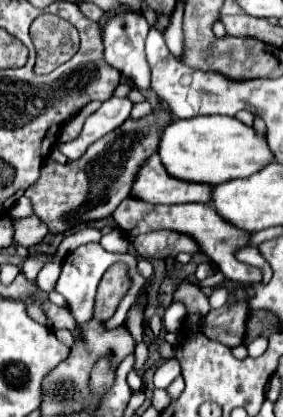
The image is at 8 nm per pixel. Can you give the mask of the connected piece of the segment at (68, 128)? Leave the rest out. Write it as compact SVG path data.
M95 103L90 105L90 109L89 105L85 106L82 111L76 115L76 119L74 119L74 121L70 121L68 125L64 125L64 127L60 129L60 141L72 141L72 139L76 139L76 137L80 135L80 131L82 131L87 117L89 117L97 109L98 107L95 106Z

